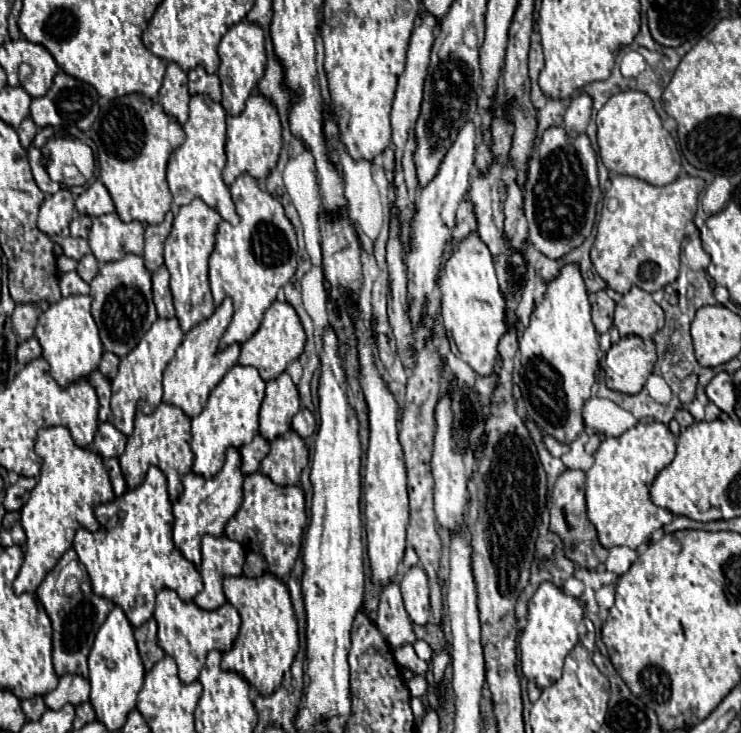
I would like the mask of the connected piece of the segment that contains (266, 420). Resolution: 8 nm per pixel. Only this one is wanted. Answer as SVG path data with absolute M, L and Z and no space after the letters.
M287 373L279 375L273 381L267 381L265 399L259 411L259 433L267 441L277 439L285 431L289 431L291 419L299 409L299 393Z

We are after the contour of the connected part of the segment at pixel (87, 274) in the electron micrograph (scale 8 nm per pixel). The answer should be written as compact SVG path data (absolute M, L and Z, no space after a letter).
M85 255L81 261L79 261L79 267L77 267L77 273L83 281L91 283L91 279L97 275L99 271L99 265L97 265L97 259L93 255Z

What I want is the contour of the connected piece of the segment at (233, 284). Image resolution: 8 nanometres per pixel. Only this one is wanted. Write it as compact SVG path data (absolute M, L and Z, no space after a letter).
M241 175L231 185L231 199L237 207L239 225L219 223L215 251L209 259L209 281L215 307L225 297L233 299L233 321L225 329L219 349L233 343L245 343L259 329L263 313L275 301L277 291L295 275L297 269L297 237L291 221L285 217L283 205L267 191L261 191L251 175Z

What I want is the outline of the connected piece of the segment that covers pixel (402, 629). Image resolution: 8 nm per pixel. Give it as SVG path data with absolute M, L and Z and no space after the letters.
M393 581L381 589L379 617L375 623L393 649L403 645L403 643L415 643L417 637L413 633L411 619L405 611L403 597L401 597L397 581Z

